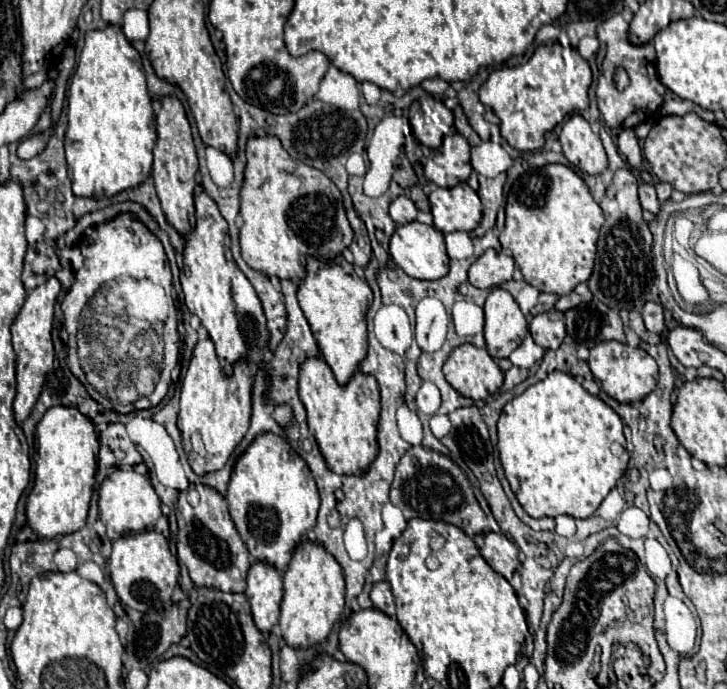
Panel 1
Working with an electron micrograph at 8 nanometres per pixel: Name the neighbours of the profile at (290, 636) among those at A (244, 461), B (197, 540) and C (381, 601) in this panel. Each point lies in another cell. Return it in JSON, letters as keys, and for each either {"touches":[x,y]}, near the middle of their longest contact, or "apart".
{"A":{"touches":[292,553]},"B":"apart","C":"apart"}

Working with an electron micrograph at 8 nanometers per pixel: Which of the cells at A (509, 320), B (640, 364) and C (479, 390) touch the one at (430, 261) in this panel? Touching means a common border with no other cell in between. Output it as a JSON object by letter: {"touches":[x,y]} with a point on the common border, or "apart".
{"A":"apart","B":"apart","C":"apart"}

